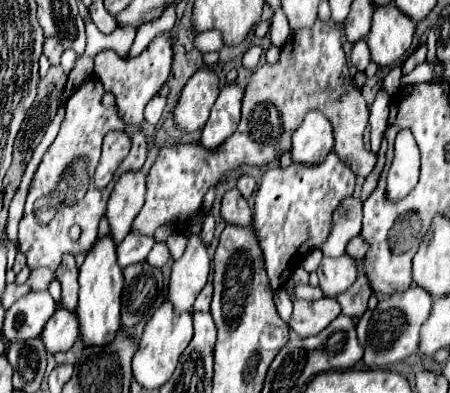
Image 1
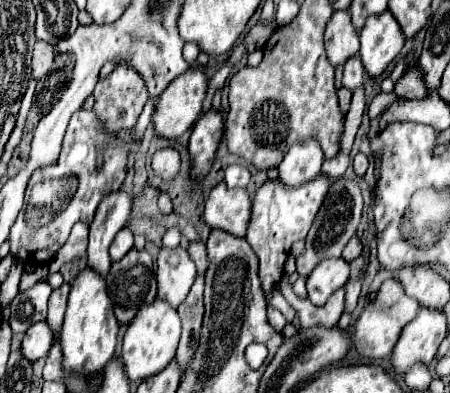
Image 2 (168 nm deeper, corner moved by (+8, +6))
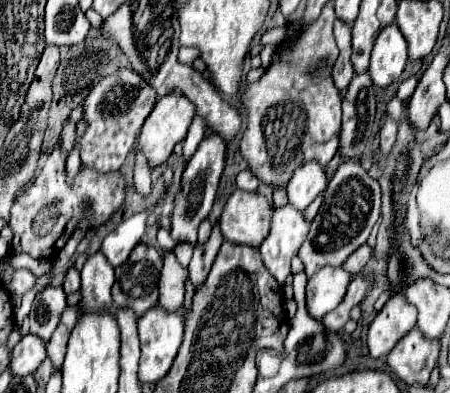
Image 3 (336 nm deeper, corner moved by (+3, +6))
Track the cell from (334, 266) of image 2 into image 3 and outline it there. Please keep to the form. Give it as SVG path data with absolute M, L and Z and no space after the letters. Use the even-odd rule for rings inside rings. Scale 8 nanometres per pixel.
M321 267L307 281L307 311L313 319L325 317L345 297L351 275L343 267Z

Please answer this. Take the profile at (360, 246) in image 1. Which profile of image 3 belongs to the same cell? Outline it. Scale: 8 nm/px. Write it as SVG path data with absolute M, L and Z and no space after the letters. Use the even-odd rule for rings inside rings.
M363 245L353 255L349 255L349 259L343 263L343 267L345 267L347 273L357 275L357 273L361 273L365 269L369 257L371 257L371 247L369 245Z

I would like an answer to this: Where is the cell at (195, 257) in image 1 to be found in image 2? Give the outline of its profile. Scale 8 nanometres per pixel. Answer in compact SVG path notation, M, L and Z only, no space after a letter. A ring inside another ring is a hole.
M160 249L158 253L158 299L170 307L178 307L196 279L196 265L190 257L180 257L176 249Z

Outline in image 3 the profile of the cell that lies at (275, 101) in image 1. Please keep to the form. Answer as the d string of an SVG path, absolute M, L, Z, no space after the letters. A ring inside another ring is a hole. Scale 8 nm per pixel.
M333 1L323 7L321 17L299 33L293 45L277 47L271 67L259 83L253 83L243 93L247 131L241 139L241 155L251 171L267 185L287 187L293 171L305 161L327 165L339 145L341 129L341 95L335 89L329 71L339 49L333 37ZM319 59L327 59L325 71L317 73Z

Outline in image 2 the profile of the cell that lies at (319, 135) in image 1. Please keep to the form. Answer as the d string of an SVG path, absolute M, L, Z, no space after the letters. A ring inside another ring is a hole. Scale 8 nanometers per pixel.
M312 137L306 141L300 141L292 145L284 157L284 161L278 165L280 179L288 187L302 185L320 173L320 167L324 163L324 153L320 143Z

